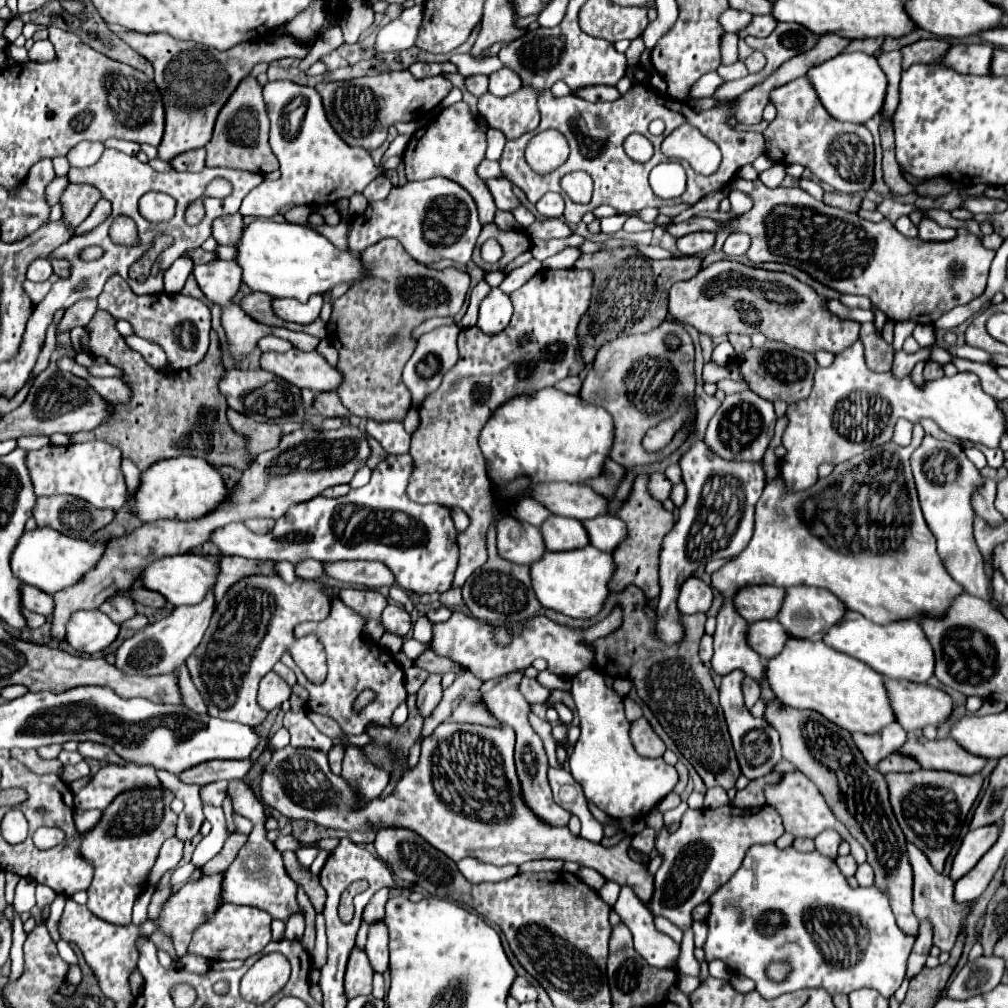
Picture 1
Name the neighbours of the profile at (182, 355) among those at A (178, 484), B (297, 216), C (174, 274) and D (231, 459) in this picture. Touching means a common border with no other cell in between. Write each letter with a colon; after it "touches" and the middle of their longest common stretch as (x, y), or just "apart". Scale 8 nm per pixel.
A: apart
B: apart
C: touches (172, 293)
D: touches (198, 361)

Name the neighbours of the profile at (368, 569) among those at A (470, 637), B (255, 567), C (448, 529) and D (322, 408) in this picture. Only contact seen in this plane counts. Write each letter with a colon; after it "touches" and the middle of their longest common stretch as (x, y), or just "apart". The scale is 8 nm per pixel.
A: apart
B: apart
C: touches (367, 560)
D: apart

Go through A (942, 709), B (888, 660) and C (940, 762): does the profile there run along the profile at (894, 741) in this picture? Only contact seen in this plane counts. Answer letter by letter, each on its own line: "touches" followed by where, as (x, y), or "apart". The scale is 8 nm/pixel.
A: touches (902, 727)
B: apart
C: touches (904, 742)

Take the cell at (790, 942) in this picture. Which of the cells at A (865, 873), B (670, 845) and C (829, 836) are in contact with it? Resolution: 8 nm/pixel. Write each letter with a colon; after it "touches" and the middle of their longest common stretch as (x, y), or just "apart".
A: touches (866, 886)
B: touches (738, 867)
C: touches (824, 855)

